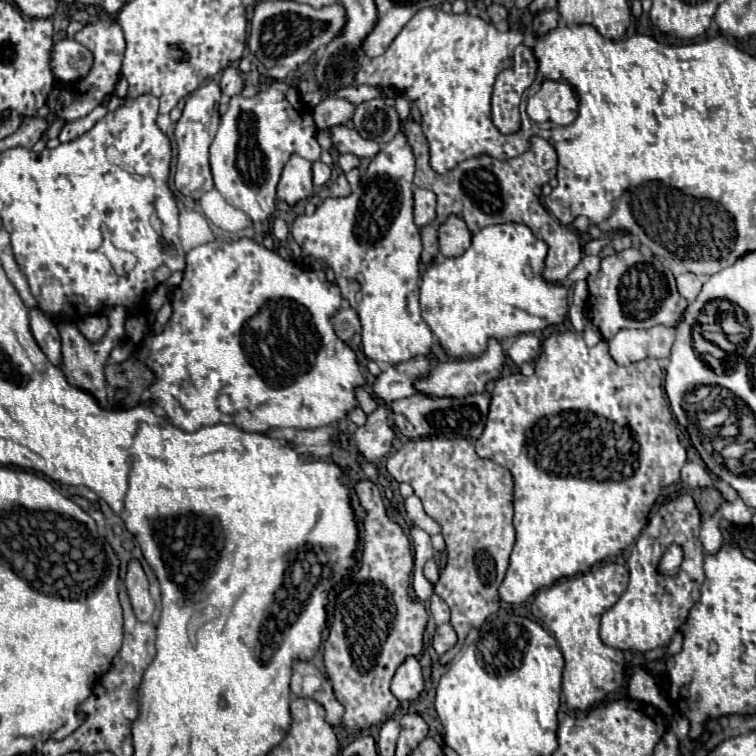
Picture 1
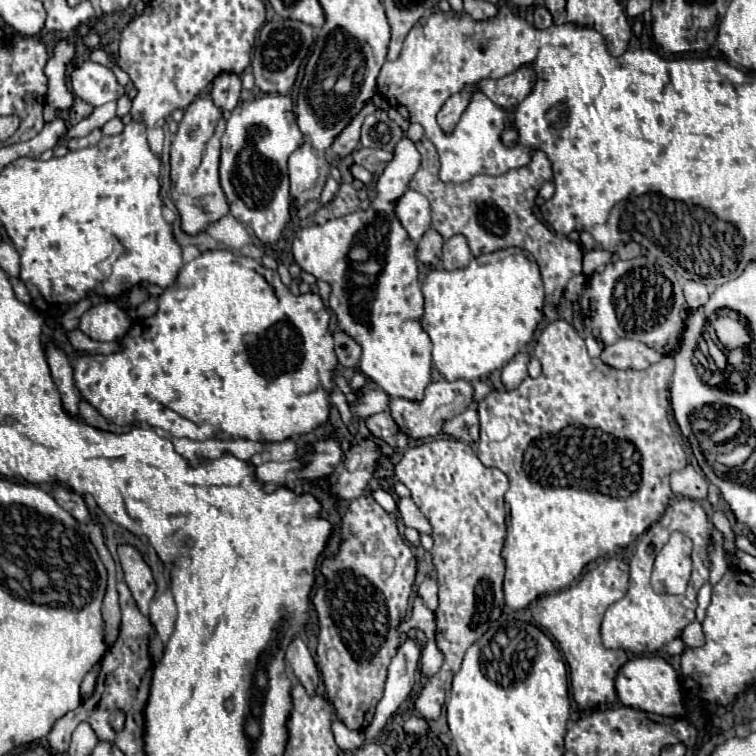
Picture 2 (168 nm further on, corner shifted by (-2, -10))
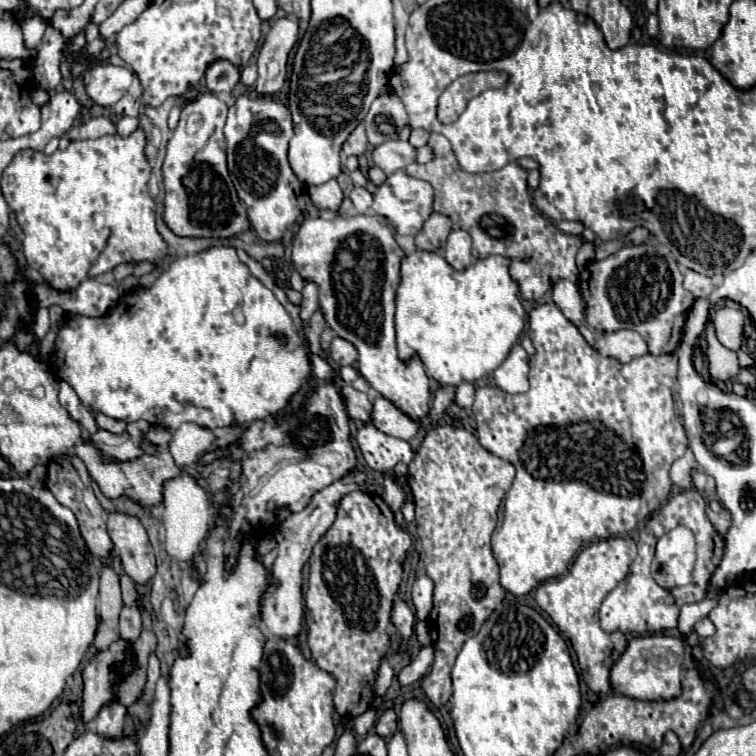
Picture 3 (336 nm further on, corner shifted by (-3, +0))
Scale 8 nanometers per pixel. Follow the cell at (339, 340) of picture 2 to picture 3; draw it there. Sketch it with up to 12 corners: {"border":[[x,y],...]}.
{"border":[[333,338],[329,354],[339,366],[353,366],[357,350]]}

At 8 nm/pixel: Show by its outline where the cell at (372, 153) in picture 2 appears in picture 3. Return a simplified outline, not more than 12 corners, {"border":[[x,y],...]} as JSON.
{"border":[[405,140],[373,150],[373,162],[389,176],[415,162]]}

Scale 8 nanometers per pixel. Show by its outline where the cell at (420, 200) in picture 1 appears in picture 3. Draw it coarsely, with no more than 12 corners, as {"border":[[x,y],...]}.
{"border":[[395,172],[373,212],[415,236],[433,212],[429,182]]}

